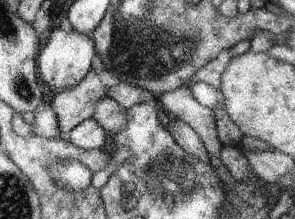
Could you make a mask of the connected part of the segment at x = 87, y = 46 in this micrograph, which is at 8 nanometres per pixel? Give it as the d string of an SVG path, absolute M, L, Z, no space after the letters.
M54 28L44 50L36 56L36 70L40 68L40 80L50 88L50 90L70 90L74 88L86 74L92 70L90 62L92 56L96 54L94 42L90 36L82 36L78 32L72 32L70 28Z

